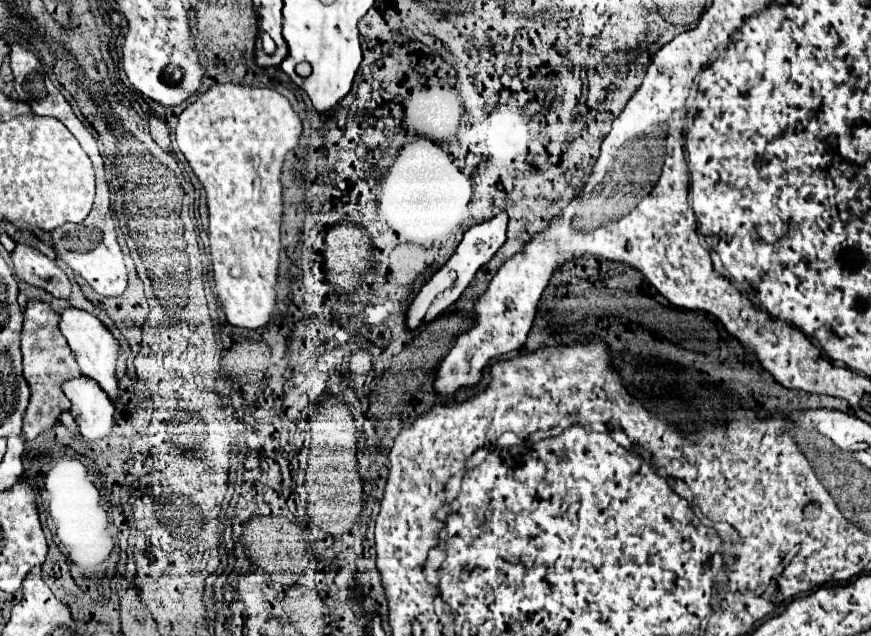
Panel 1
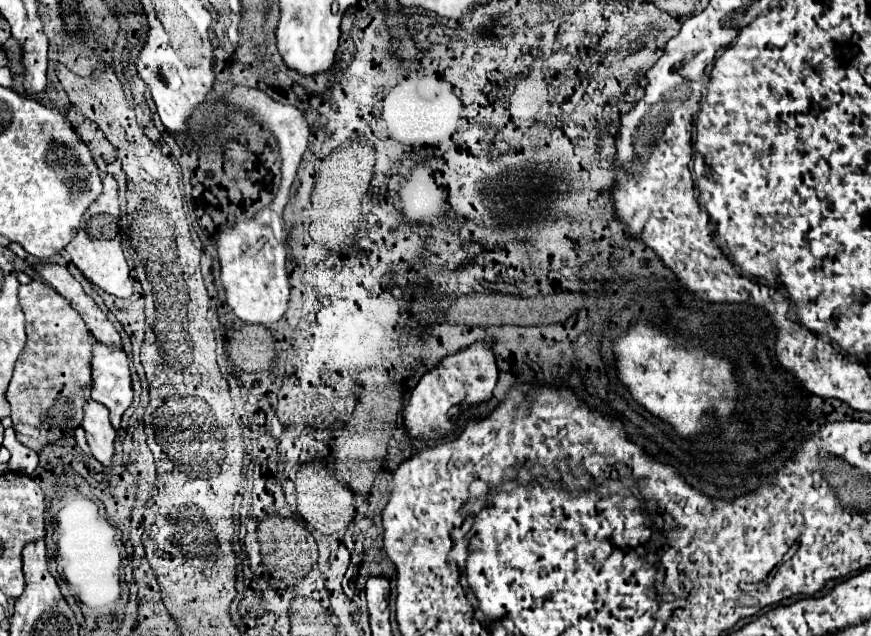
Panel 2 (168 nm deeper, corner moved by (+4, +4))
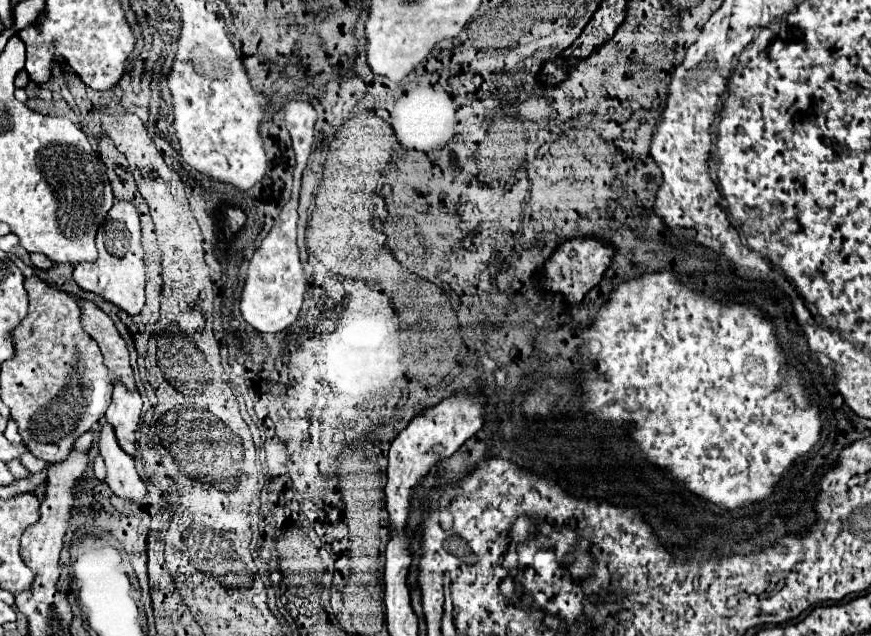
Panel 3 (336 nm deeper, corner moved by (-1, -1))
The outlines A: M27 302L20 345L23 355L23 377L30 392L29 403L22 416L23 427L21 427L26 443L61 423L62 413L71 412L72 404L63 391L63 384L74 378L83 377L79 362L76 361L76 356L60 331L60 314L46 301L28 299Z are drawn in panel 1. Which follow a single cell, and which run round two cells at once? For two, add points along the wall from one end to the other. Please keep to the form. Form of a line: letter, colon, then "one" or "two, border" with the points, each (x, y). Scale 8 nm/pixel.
A: one

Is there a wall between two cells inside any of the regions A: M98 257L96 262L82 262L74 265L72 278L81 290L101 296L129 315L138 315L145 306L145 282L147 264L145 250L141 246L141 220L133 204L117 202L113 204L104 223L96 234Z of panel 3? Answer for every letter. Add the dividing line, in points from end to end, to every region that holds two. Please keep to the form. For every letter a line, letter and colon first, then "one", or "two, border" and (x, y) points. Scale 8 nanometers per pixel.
A: one

